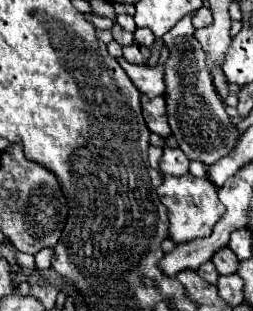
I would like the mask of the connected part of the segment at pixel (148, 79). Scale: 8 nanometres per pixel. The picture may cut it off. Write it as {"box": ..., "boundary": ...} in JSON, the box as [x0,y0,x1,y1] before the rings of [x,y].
{"box":[117,45,169,98],"boundary":[[[166,45],[163,46],[157,66],[147,64],[131,64],[123,56],[117,60],[121,68],[127,72],[131,82],[137,86],[137,90],[149,98],[163,96],[165,84],[163,84],[164,65],[169,58],[169,51]]]}

